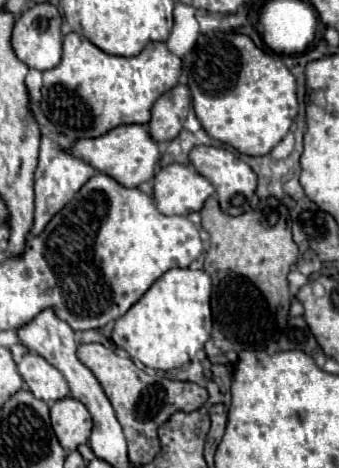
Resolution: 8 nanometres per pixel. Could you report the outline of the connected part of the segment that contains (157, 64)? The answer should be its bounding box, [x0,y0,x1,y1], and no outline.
[41,33,181,139]

